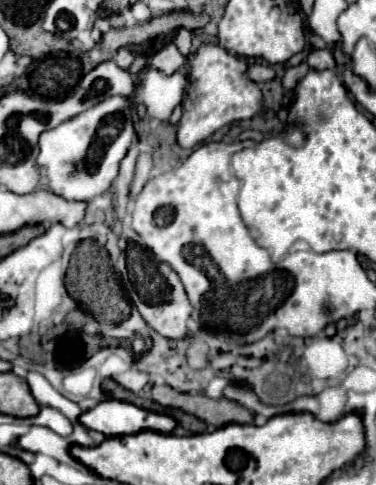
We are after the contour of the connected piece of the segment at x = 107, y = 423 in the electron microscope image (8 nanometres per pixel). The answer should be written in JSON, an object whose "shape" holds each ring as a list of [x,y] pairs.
{"shape":[[[116,399],[102,401],[94,409],[84,411],[80,415],[80,423],[88,429],[104,433],[106,437],[140,433],[146,429],[158,433],[172,433],[176,429],[176,421],[170,415],[152,413]]]}

